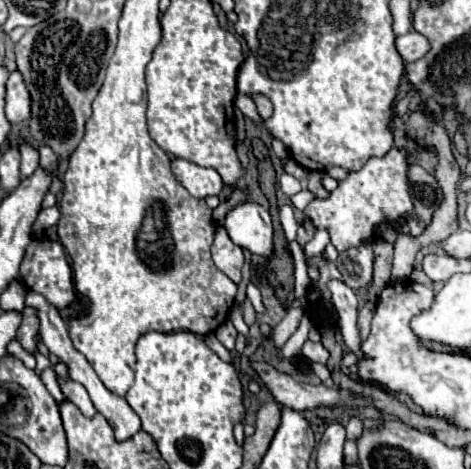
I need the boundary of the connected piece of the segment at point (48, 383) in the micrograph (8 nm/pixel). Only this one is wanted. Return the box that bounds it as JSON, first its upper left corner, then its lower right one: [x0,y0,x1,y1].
[41,367,66,403]

